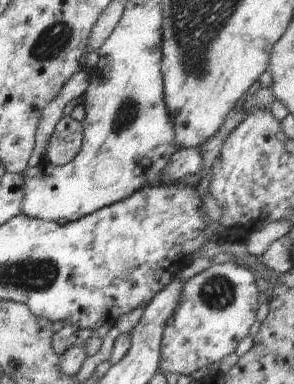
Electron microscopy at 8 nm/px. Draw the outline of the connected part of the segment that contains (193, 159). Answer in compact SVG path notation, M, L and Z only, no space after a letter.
M200 147L195 149L180 149L174 152L167 167L161 174L164 183L175 183L184 180L191 174L201 173L202 157Z

